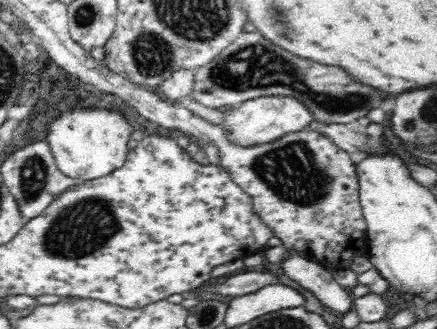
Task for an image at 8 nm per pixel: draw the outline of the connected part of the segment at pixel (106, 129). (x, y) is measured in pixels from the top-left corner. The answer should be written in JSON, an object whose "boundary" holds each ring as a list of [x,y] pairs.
{"boundary":[[[75,108],[55,119],[47,132],[58,169],[78,182],[94,180],[114,172],[126,162],[133,127],[122,113],[108,108]]]}

